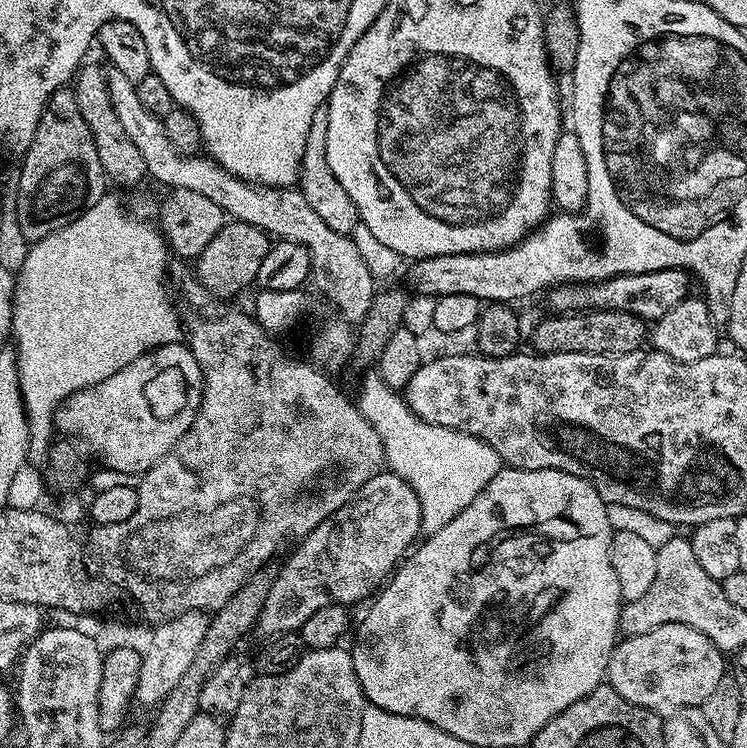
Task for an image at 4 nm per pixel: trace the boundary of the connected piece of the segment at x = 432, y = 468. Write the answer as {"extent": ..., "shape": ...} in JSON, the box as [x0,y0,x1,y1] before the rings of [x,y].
{"extent":[358,370,502,536],"shape":[[[375,370],[369,372],[364,385],[360,388],[360,400],[358,399],[360,413],[370,421],[374,430],[378,430],[378,438],[382,440],[387,467],[395,476],[401,476],[414,490],[414,494],[418,494],[418,502],[422,510],[421,533],[424,536],[438,534],[438,530],[442,530],[442,526],[446,526],[450,518],[462,514],[462,510],[466,510],[466,506],[470,506],[470,502],[474,502],[474,498],[482,494],[486,482],[490,482],[490,478],[494,478],[494,474],[500,472],[502,467],[500,455],[489,444],[470,434],[462,434],[446,426],[422,422],[408,409],[403,395],[399,391],[388,388],[386,382],[382,382],[379,372]]]}

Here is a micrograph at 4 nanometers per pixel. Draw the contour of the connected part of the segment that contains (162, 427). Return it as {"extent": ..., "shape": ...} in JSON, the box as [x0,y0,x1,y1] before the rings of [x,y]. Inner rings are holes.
{"extent":[54,343,203,474],"shape":[[[187,343],[163,344],[134,358],[130,366],[122,366],[118,374],[110,374],[110,378],[102,378],[102,382],[70,394],[70,398],[56,407],[54,428],[61,437],[75,438],[89,453],[92,451],[107,471],[143,474],[166,455],[186,430],[190,430],[190,422],[194,422],[194,414],[198,414],[202,402],[203,389],[202,370]]]}

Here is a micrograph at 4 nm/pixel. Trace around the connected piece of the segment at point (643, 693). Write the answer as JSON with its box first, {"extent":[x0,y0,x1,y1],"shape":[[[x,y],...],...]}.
{"extent":[606,624,726,718],"shape":[[[667,624],[650,630],[650,634],[624,636],[612,652],[606,682],[611,688],[618,690],[618,694],[622,694],[626,702],[634,702],[634,706],[642,706],[656,716],[667,718],[683,708],[703,706],[706,698],[714,694],[718,682],[726,675],[724,660],[726,660],[725,653],[720,652],[718,646],[714,646],[714,642],[706,638],[706,634],[685,624]]]}

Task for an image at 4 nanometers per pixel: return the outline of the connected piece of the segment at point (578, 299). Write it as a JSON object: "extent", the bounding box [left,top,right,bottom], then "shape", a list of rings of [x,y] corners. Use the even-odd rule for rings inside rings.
{"extent":[546,268,689,322],"shape":[[[667,268],[642,274],[622,274],[609,280],[593,280],[590,284],[559,284],[556,288],[548,289],[546,299],[553,313],[590,312],[593,308],[606,310],[622,310],[626,314],[634,314],[645,322],[655,322],[662,314],[670,314],[678,302],[689,295],[689,273],[682,268]]]}

